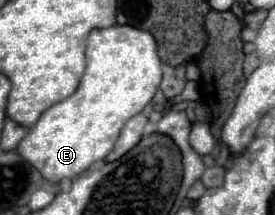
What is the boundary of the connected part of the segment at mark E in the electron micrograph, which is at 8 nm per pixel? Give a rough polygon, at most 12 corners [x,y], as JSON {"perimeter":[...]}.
{"perimeter":[[91,30],[77,92],[17,152],[49,182],[113,150],[153,100],[151,32]]}

